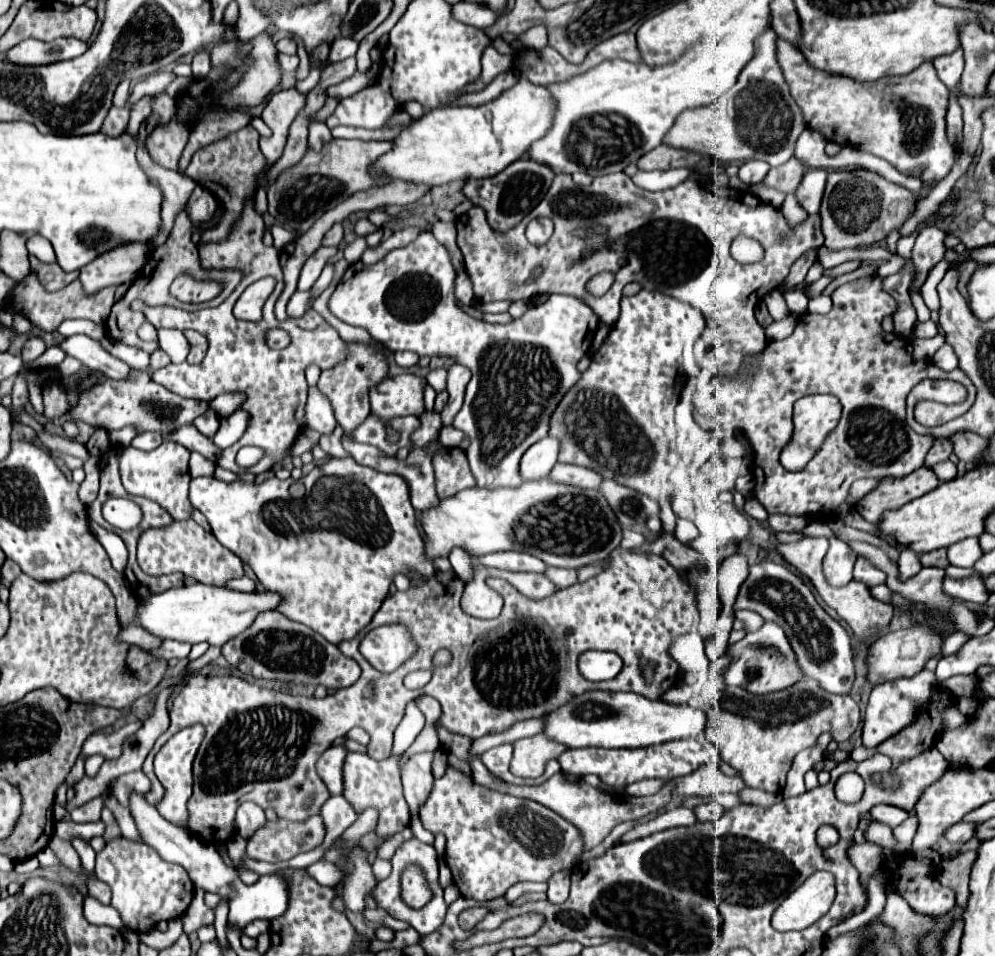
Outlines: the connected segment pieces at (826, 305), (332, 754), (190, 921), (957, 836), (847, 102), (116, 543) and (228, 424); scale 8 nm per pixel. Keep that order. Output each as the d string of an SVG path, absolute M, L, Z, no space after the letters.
M819 296L809 299L807 311L814 314L826 314L832 309L832 300L830 296Z
M338 744L328 748L320 760L318 760L318 774L326 782L330 794L342 794L344 792L344 778L342 778L342 766L348 750L346 746Z
M196 888L192 904L188 906L186 914L180 920L182 920L182 926L184 926L184 934L192 934L198 928L214 922L214 910L204 904L204 890L202 888Z
M960 822L960 824L954 824L946 832L946 838L950 842L968 842L976 834L976 826L978 826L978 822Z
M778 40L776 44L778 44L778 62L790 84L792 98L802 108L804 120L808 126L820 130L832 142L856 146L864 152L870 152L878 158L888 160L902 174L912 174L912 170L920 168L918 178L924 182L924 188L916 192L916 202L922 202L934 188L934 182L942 180L952 170L956 160L956 150L946 138L946 112L948 112L950 90L936 76L932 62L924 62L922 66L918 66L916 70L904 76L880 78L876 82L852 82L852 78L844 78L840 74L828 74L824 70L816 70L808 66L808 60L804 58L804 54L796 50L792 44L784 40Z
M88 518L88 528L90 528L92 534L96 534L96 540L104 546L106 554L110 556L110 562L112 562L114 570L124 570L126 560L128 560L128 550L124 546L124 542L112 530L100 528L98 524L90 522L90 518Z
M244 410L234 412L232 416L228 416L228 418L222 420L222 424L220 424L218 432L214 434L212 442L214 442L218 448L222 448L222 450L228 448L228 446L232 446L232 444L244 434L246 424L248 424L248 414L246 414Z

